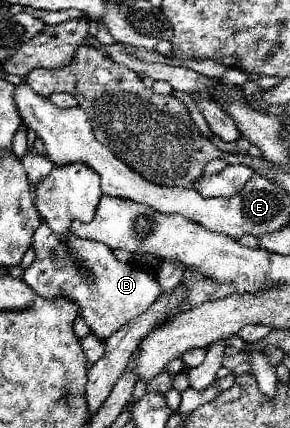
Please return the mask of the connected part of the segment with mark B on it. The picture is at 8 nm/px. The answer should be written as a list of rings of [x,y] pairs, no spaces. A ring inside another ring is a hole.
[[[41,223],[35,229],[31,247],[35,251],[35,261],[25,269],[23,281],[37,295],[61,295],[77,301],[85,323],[99,339],[107,339],[129,319],[147,311],[147,307],[161,295],[161,285],[153,269],[143,267],[137,261],[119,261],[109,247],[103,247],[103,243],[79,239],[75,235],[63,243],[63,239],[59,239],[59,235],[55,235],[47,223]]]

